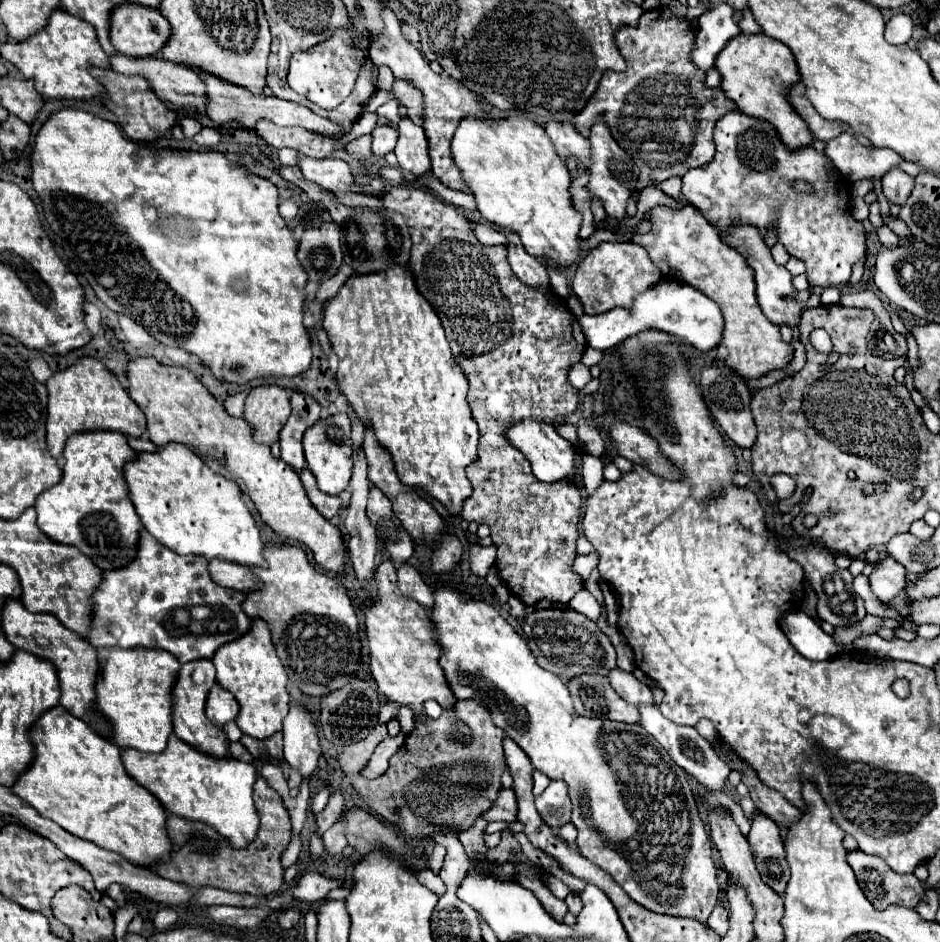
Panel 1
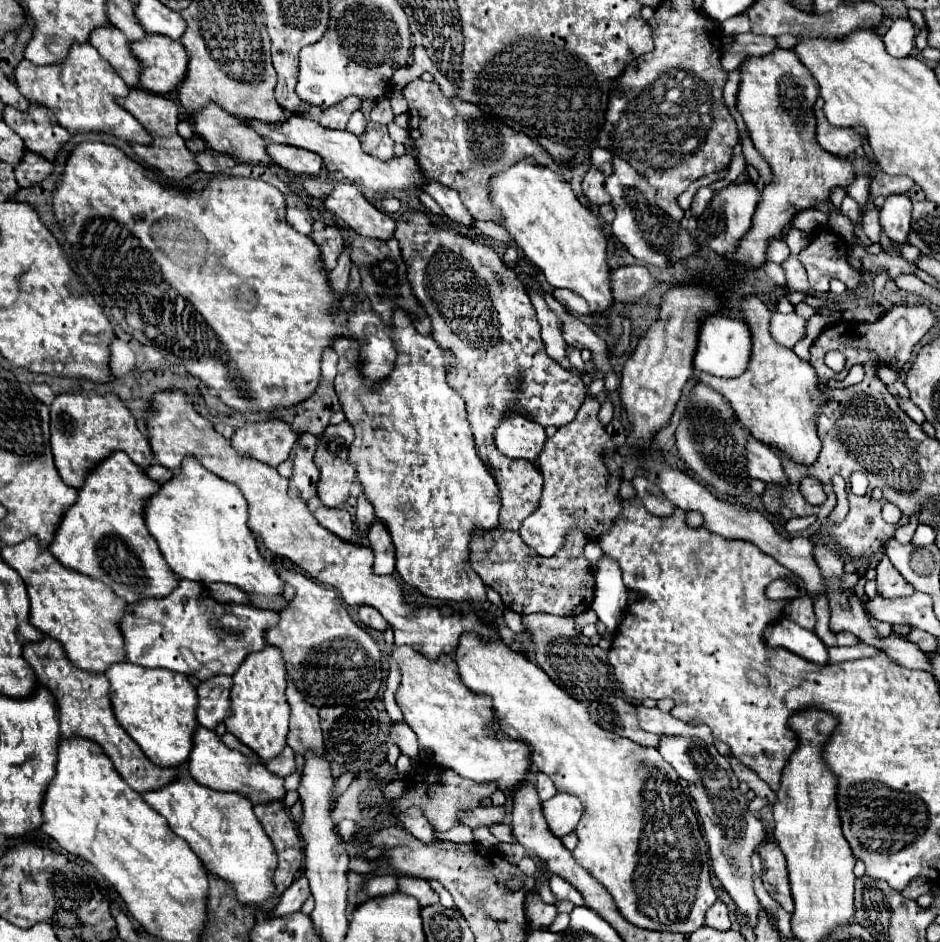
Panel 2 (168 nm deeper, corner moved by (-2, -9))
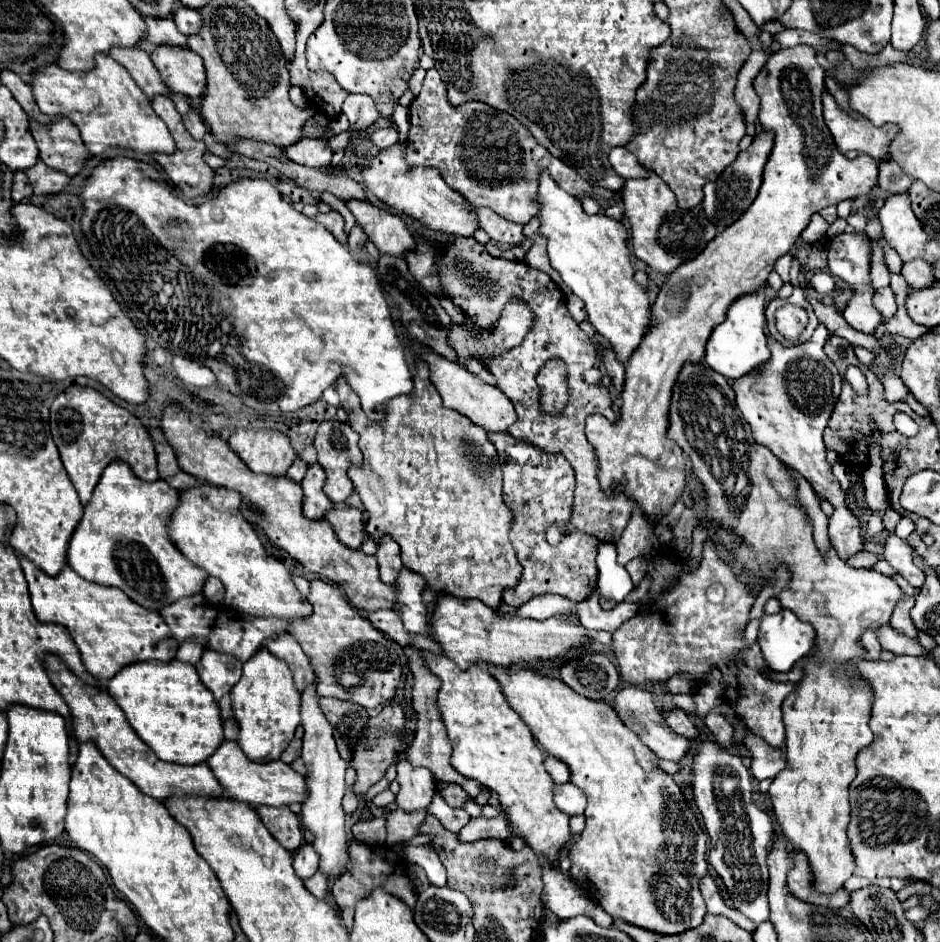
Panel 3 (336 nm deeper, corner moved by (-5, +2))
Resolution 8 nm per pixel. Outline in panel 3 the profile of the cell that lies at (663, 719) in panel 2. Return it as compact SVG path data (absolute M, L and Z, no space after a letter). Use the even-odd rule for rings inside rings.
M676 709L676 711L670 711L670 713L664 713L664 719L666 719L666 723L668 723L668 727L672 727L672 731L676 731L678 735L682 735L682 737L686 737L686 739L698 739L698 737L702 737L702 729L700 727L696 727L692 721L690 721L690 717L684 713L684 711L680 711L680 709Z

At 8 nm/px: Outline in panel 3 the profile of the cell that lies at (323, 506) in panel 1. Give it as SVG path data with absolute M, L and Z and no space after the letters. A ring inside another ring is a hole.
M344 507L344 509L332 509L326 515L326 521L332 525L336 539L344 543L348 549L360 549L364 541L364 515L362 511L354 507Z

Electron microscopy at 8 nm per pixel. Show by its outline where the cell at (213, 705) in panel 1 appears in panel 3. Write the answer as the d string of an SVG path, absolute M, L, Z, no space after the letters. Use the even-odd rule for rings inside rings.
M204 649L202 657L194 665L200 681L214 693L214 699L228 695L242 675L242 661L228 653L216 653Z

